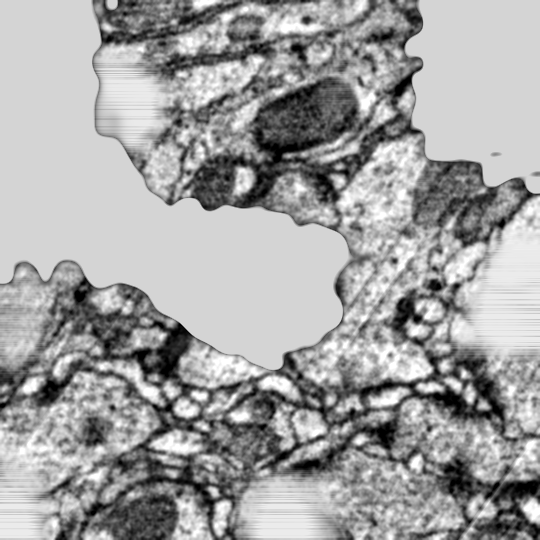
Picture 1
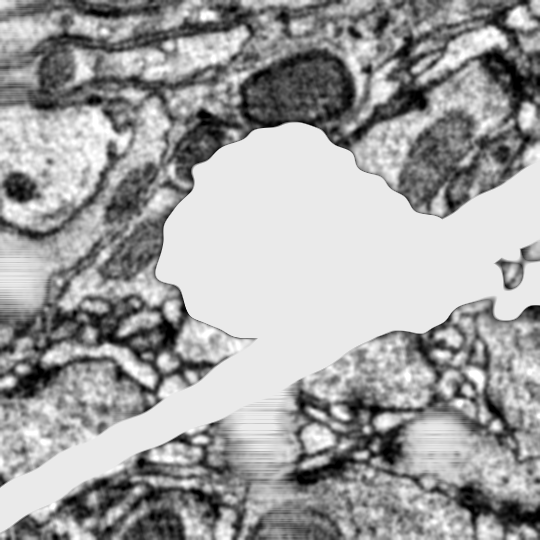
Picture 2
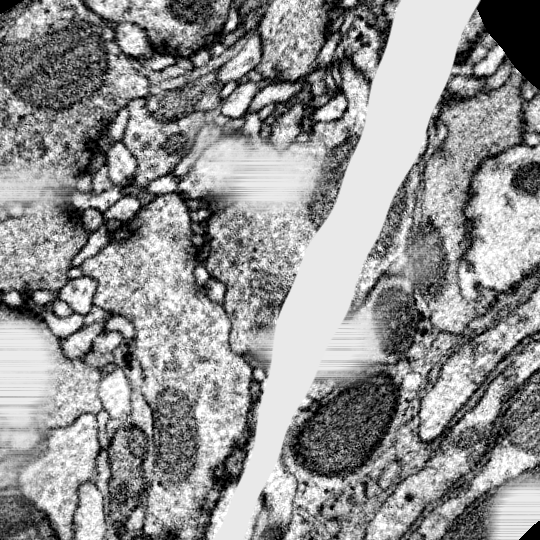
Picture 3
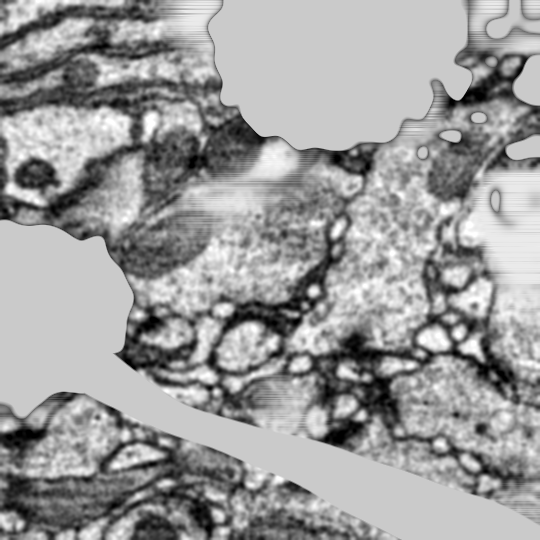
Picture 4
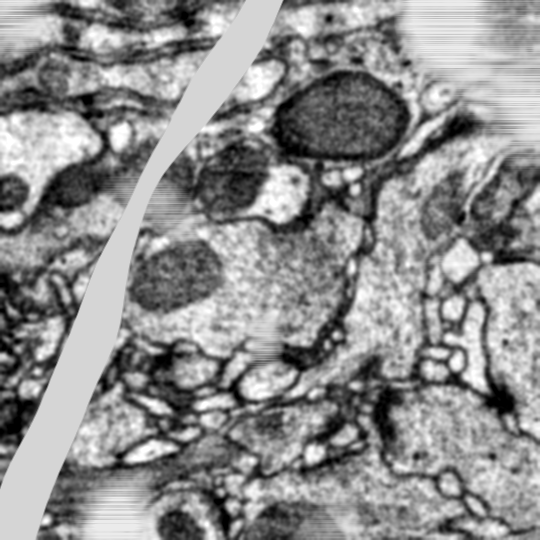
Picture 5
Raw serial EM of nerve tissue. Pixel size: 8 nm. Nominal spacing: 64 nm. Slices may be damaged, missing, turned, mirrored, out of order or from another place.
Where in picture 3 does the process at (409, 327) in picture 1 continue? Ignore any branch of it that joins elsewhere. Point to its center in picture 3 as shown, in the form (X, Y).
(75, 345)

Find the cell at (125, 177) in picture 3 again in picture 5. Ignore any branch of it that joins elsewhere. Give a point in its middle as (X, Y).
(315, 450)

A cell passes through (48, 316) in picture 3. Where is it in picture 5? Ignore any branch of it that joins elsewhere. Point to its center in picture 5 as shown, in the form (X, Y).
(435, 352)

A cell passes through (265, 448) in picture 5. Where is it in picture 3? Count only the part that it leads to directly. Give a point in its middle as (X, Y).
(158, 147)

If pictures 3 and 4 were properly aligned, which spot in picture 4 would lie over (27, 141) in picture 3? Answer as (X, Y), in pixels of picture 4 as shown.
(353, 530)

